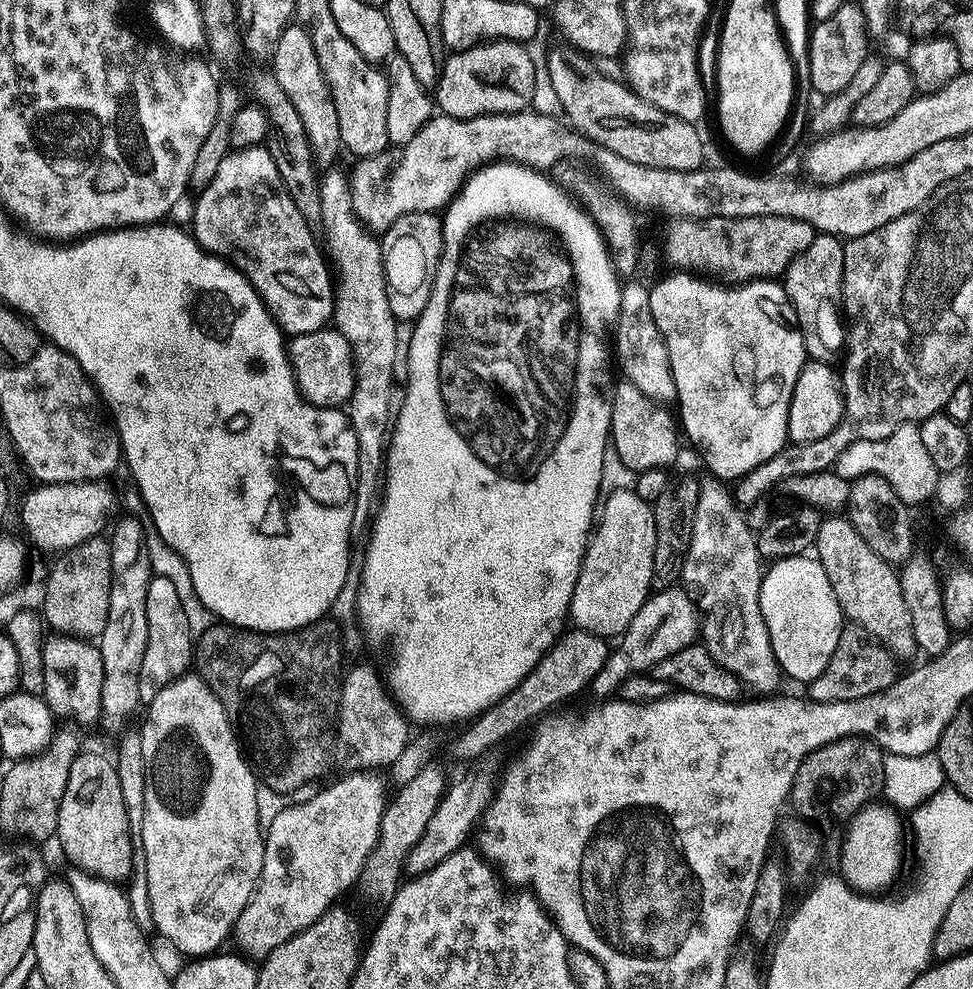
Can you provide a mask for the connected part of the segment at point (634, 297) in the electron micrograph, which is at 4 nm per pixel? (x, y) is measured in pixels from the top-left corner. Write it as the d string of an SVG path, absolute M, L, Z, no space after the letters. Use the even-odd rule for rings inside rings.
M628 282L620 290L620 309L616 315L614 333L616 332L616 348L614 344L614 360L620 363L623 379L629 380L642 394L654 398L659 404L668 406L676 399L674 374L670 370L670 358L666 350L666 342L654 322L654 314L650 312L649 285Z

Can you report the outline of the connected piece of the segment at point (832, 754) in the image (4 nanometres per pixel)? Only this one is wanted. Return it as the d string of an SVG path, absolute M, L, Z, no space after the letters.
M843 736L840 740L830 742L811 752L802 762L792 783L791 803L796 803L800 808L808 808L820 788L832 787L832 797L828 804L833 814L843 822L851 821L864 805L873 803L881 795L884 757L882 749L865 736Z

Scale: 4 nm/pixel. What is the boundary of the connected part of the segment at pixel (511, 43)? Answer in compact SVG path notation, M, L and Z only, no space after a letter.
M490 40L451 53L434 89L435 107L456 120L522 112L531 109L533 98L534 62L527 47L515 40Z

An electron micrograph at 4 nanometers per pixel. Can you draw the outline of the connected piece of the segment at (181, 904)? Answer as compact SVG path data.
M185 674L179 676L166 690L158 690L153 700L147 701L148 713L144 716L144 725L138 728L142 738L142 754L146 754L146 802L144 803L144 817L142 826L138 830L138 844L144 850L144 865L146 866L146 882L150 894L150 910L155 931L160 931L174 947L180 952L185 952L188 958L203 958L213 955L216 948L224 939L233 935L238 918L242 910L250 902L252 893L256 890L256 883L262 874L264 861L265 829L258 818L258 798L256 789L258 777L245 753L242 745L236 739L236 731L230 726L226 718L226 710L222 710L222 702L210 690L210 686L199 674Z

